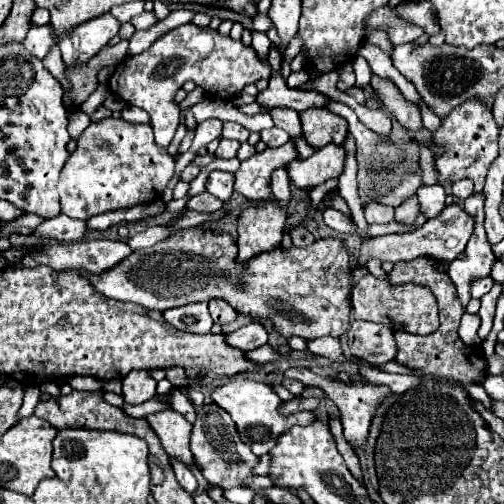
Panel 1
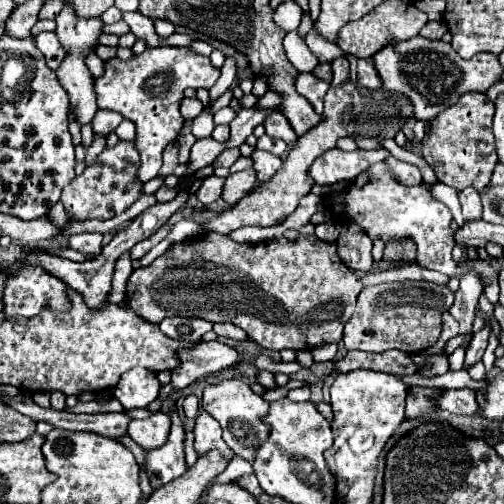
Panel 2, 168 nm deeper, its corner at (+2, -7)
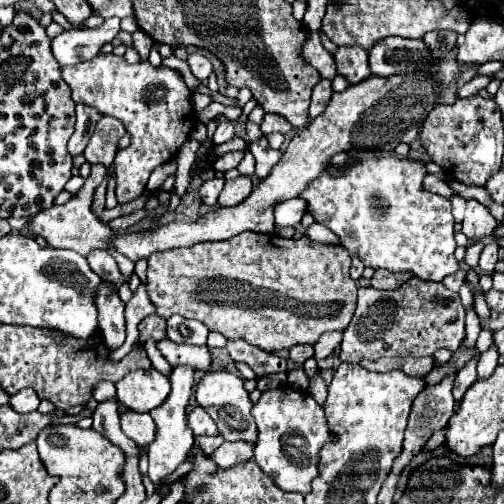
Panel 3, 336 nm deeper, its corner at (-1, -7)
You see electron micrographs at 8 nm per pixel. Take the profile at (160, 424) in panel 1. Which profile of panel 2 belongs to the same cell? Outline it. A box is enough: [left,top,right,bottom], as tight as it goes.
[127,413,171,449]

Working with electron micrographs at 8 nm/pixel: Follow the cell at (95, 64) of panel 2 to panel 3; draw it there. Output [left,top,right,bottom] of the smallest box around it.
[52,19,120,65]

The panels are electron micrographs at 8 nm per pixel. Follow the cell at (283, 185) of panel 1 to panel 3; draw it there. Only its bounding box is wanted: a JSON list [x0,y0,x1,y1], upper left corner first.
[248,135,282,179]

